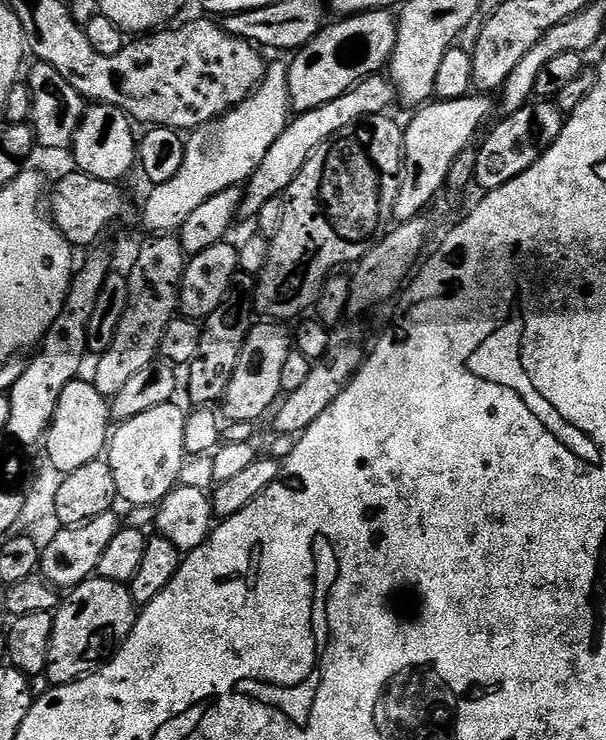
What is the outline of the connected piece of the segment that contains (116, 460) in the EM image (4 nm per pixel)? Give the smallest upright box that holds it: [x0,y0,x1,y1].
[106,403,188,507]

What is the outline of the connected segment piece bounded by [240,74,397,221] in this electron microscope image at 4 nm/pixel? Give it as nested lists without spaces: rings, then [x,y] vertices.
[[[377,74],[359,80],[355,88],[334,98],[334,102],[326,102],[314,110],[293,115],[289,119],[286,131],[278,138],[278,142],[274,142],[274,146],[270,146],[266,158],[262,158],[262,166],[258,166],[258,170],[254,170],[254,174],[246,182],[243,189],[244,200],[240,203],[240,216],[255,221],[262,206],[266,206],[270,198],[278,198],[287,193],[288,187],[294,182],[294,178],[298,178],[302,166],[306,166],[306,162],[312,157],[314,150],[318,150],[318,146],[322,146],[334,134],[360,123],[368,116],[385,115],[392,100],[396,99],[396,89],[391,79],[387,75]]]

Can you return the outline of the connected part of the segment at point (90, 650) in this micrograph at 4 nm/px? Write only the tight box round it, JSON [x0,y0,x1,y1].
[47,578,138,685]

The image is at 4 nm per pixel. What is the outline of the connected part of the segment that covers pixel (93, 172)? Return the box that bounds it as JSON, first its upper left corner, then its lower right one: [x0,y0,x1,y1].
[70,103,138,181]

